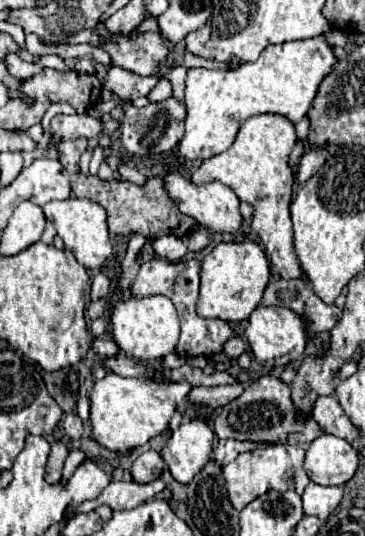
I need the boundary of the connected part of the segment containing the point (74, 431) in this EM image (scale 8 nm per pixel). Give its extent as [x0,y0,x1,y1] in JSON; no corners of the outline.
[62,413,82,441]

